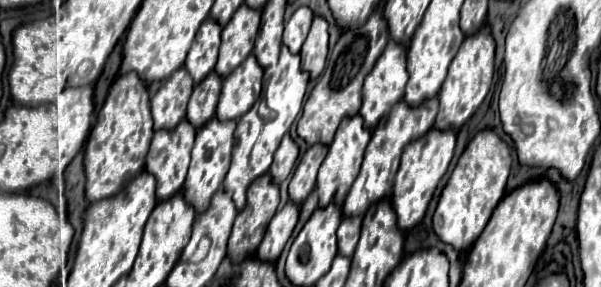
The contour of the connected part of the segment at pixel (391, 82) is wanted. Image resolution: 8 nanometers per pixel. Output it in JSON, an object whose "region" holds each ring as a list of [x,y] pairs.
{"region":[[[388,41],[374,69],[364,79],[360,115],[368,129],[374,129],[376,123],[390,113],[392,105],[404,97],[406,81],[406,47]]]}

